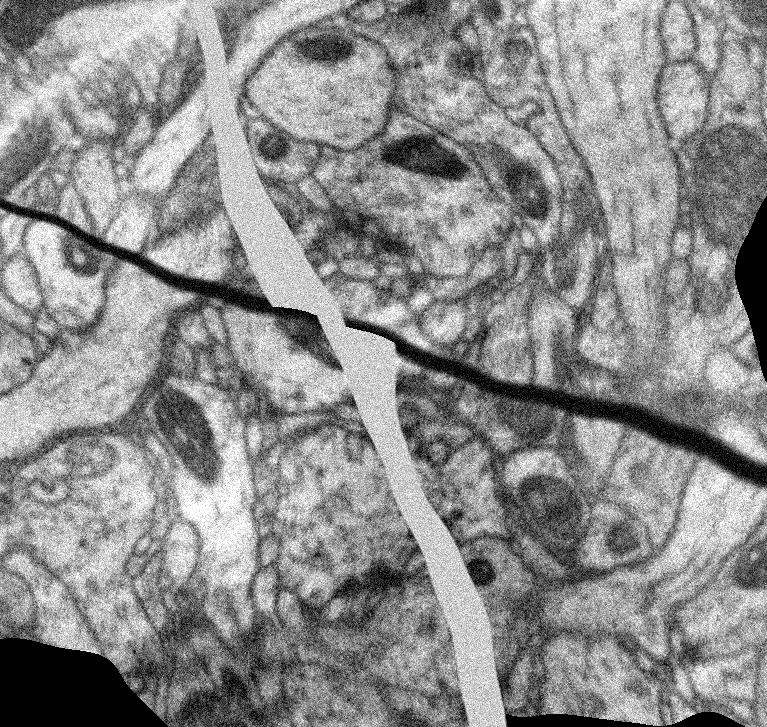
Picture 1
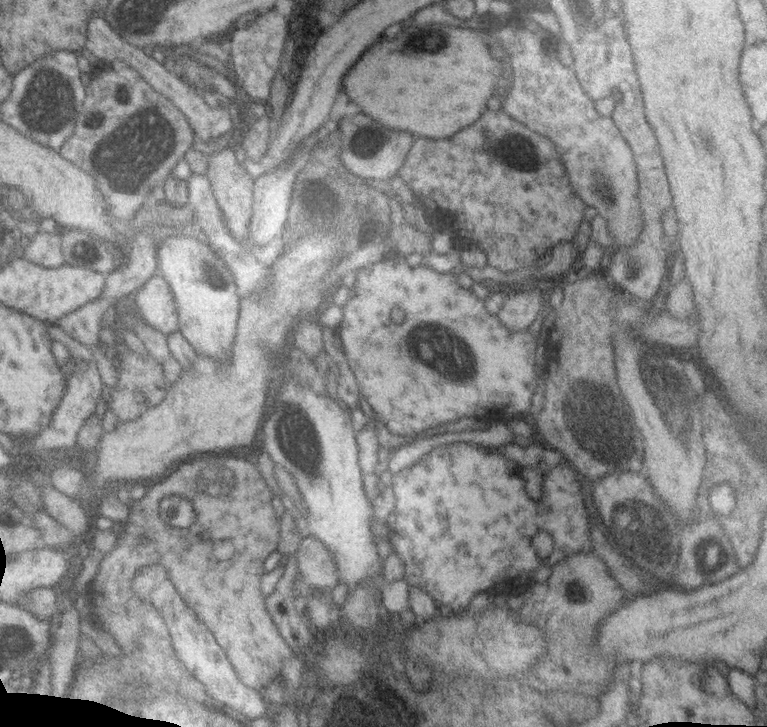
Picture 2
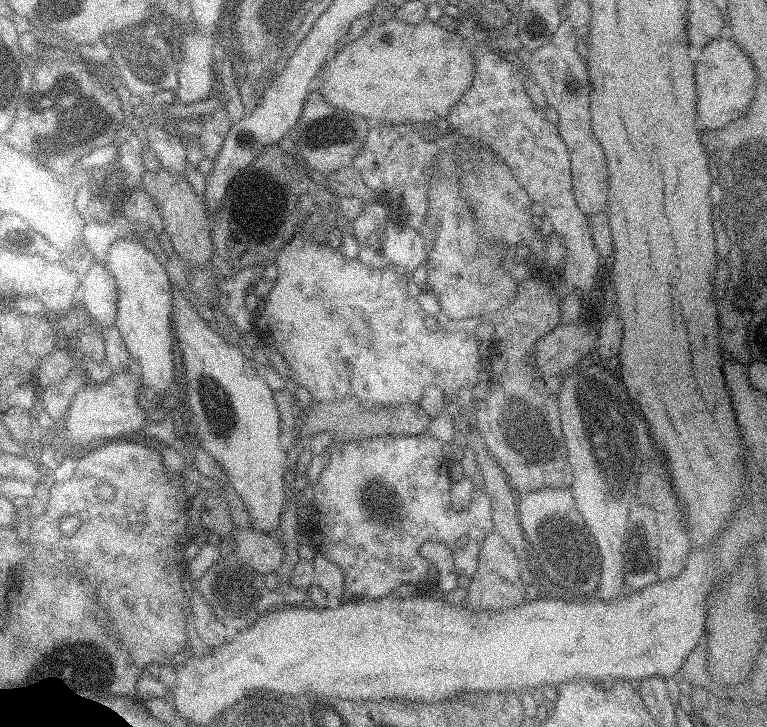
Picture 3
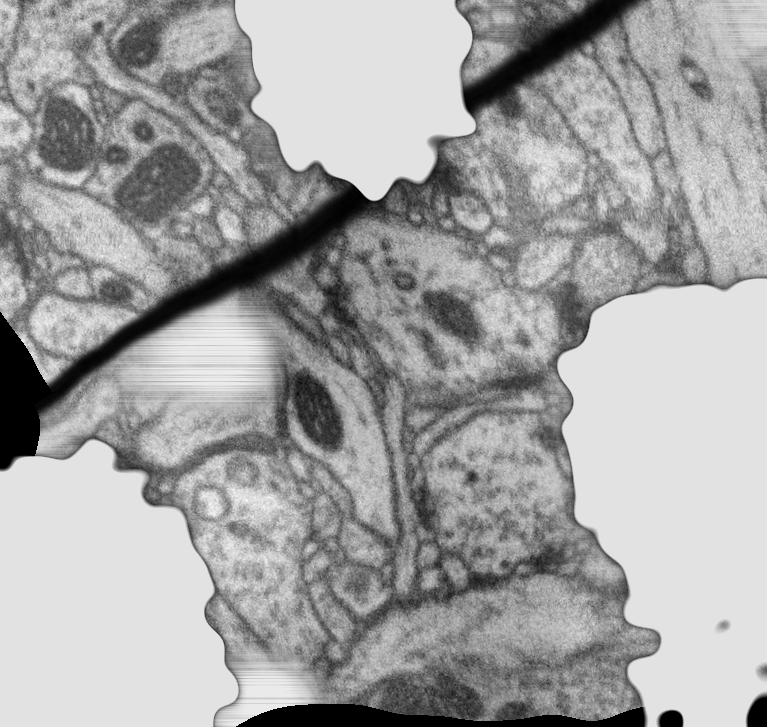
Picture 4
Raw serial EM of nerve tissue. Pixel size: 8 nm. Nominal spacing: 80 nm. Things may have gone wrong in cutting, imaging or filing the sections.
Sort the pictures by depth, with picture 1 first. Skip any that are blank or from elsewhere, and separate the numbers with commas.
1, 2, 4, 3

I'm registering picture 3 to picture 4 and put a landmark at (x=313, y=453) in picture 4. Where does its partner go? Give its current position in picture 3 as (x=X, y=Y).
(x=211, y=456)

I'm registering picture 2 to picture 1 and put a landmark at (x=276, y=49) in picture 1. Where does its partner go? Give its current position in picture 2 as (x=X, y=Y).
(x=365, y=47)

